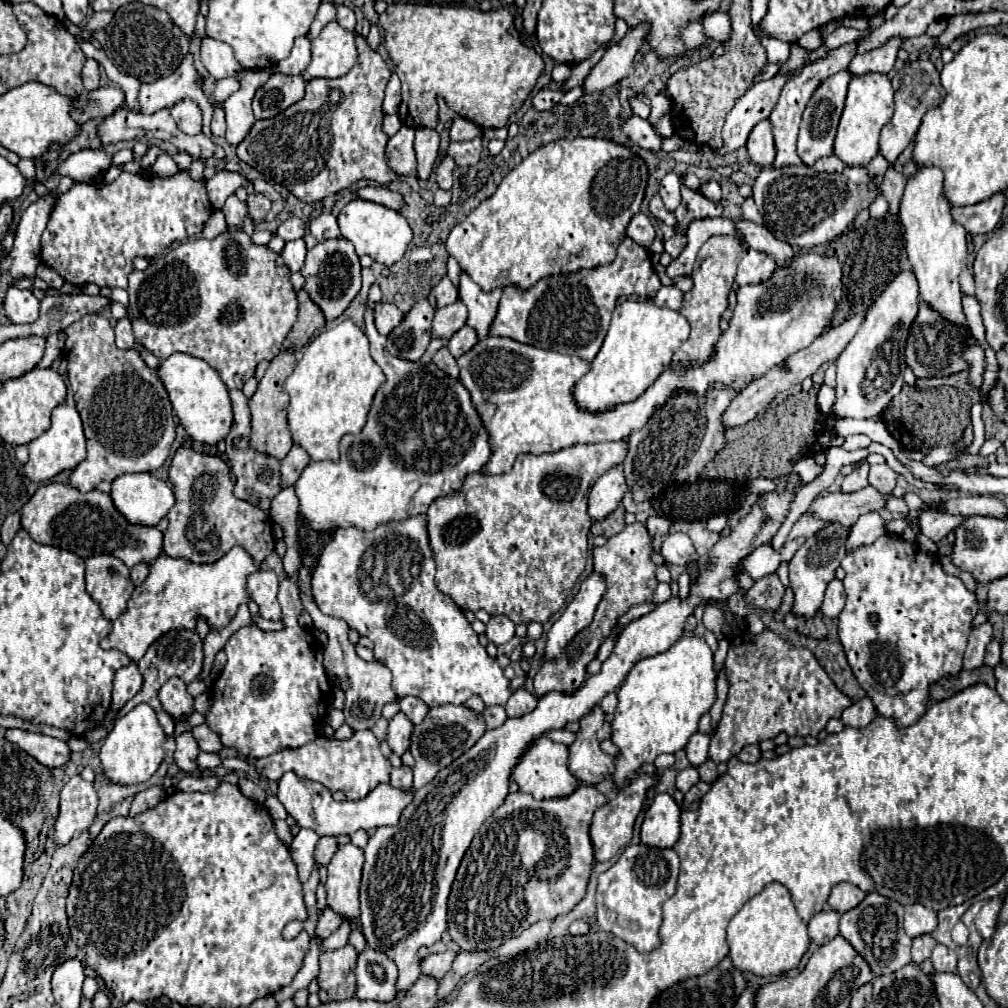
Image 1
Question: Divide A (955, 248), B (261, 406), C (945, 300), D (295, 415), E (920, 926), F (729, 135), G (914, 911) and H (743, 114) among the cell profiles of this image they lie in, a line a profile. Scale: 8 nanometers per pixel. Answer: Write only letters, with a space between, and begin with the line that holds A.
A C
B
D
E G
F H

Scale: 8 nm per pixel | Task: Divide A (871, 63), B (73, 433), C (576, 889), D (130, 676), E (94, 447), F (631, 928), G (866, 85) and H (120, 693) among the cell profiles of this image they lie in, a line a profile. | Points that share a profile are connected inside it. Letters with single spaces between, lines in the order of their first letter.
A
B
C
D H
E
F
G

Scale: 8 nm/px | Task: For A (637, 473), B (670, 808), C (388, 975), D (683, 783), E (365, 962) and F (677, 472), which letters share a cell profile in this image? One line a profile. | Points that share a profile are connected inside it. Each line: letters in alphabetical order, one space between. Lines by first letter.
A F
B
C E
D

